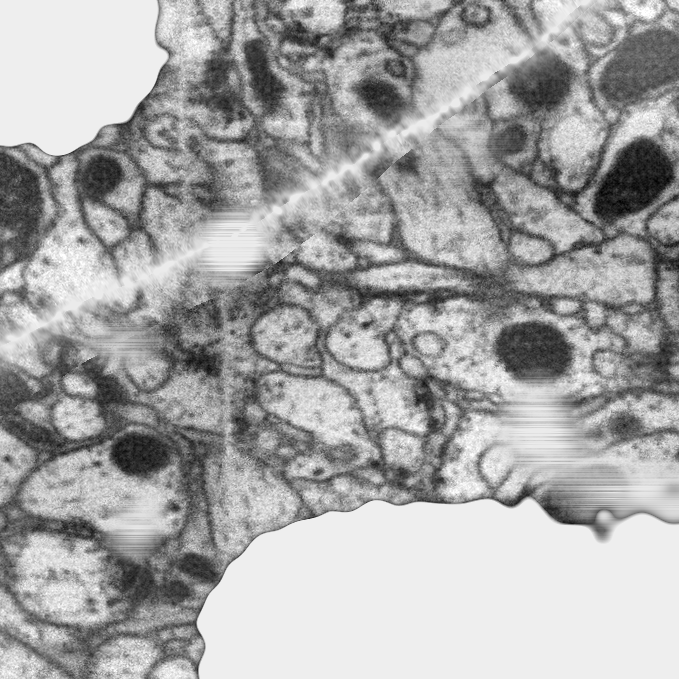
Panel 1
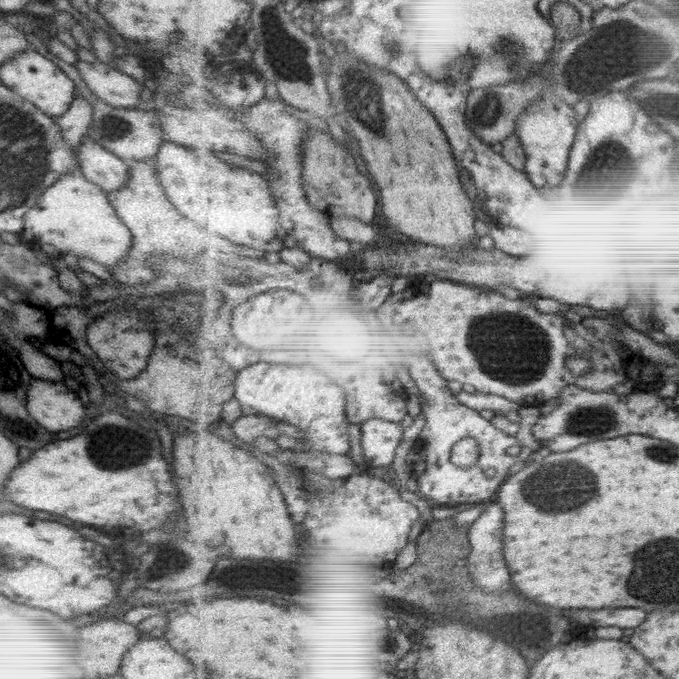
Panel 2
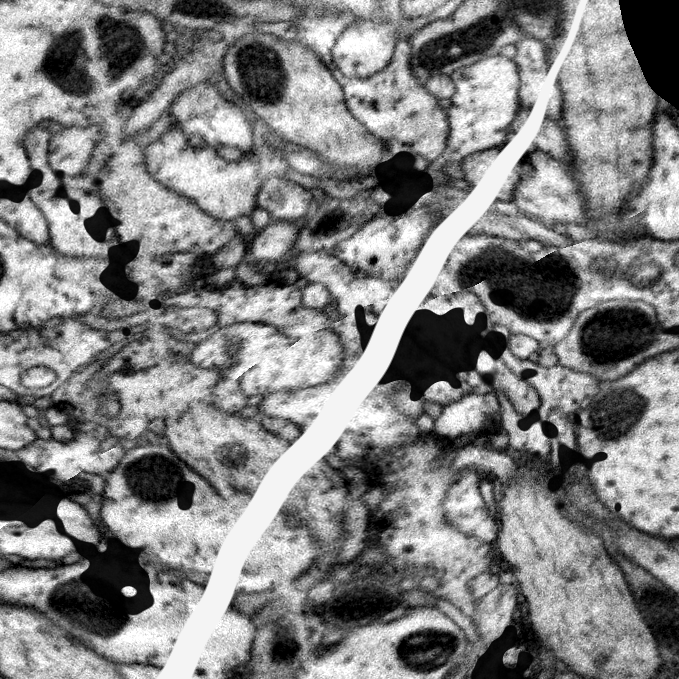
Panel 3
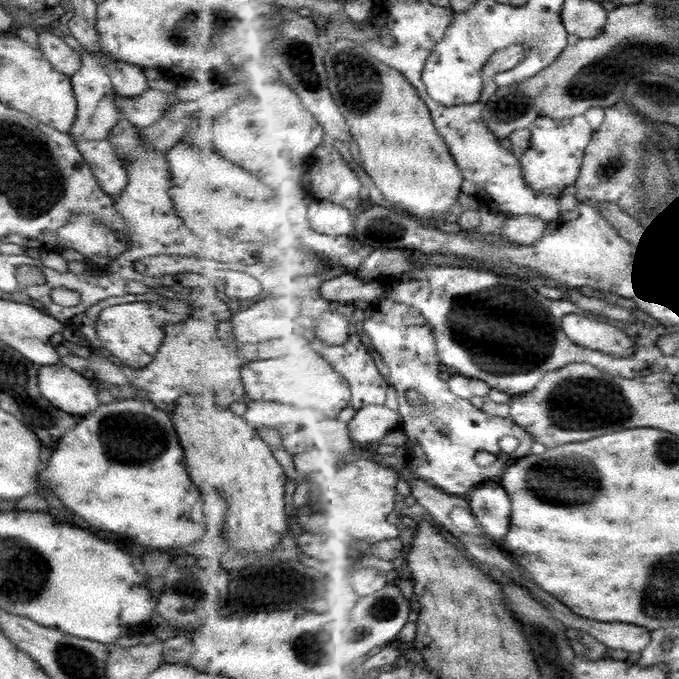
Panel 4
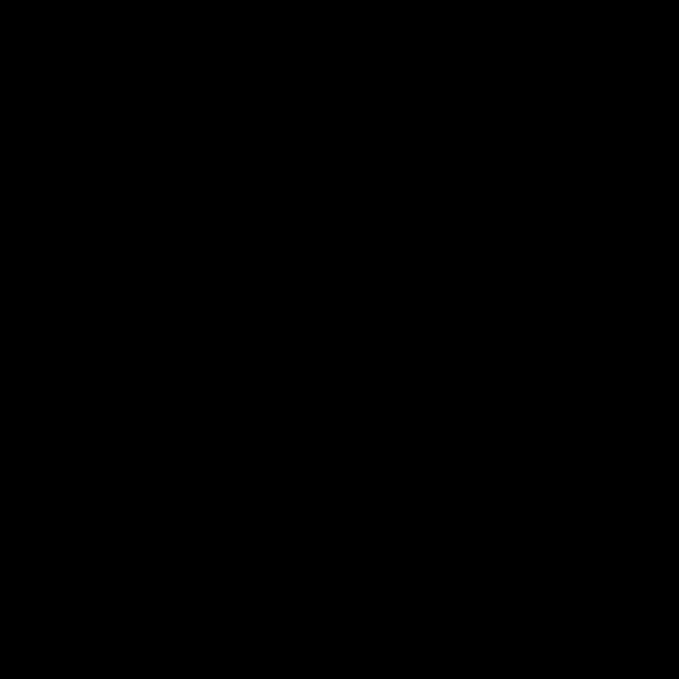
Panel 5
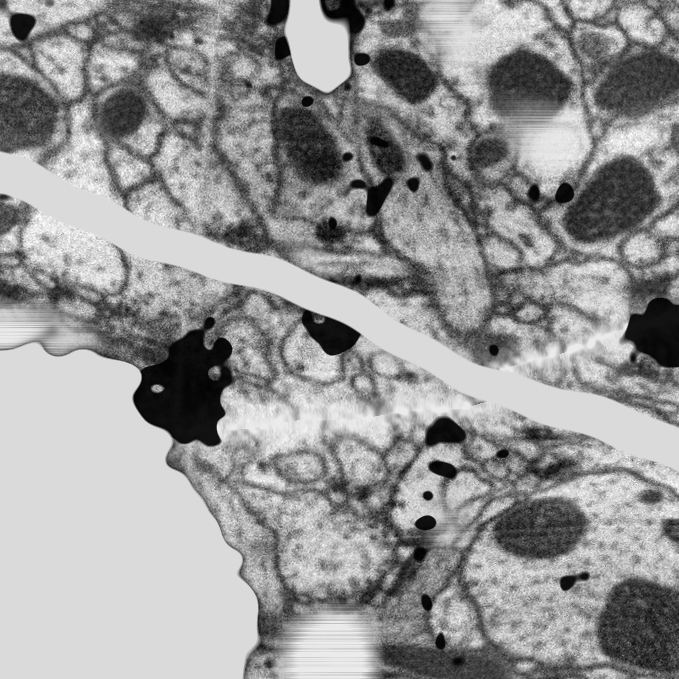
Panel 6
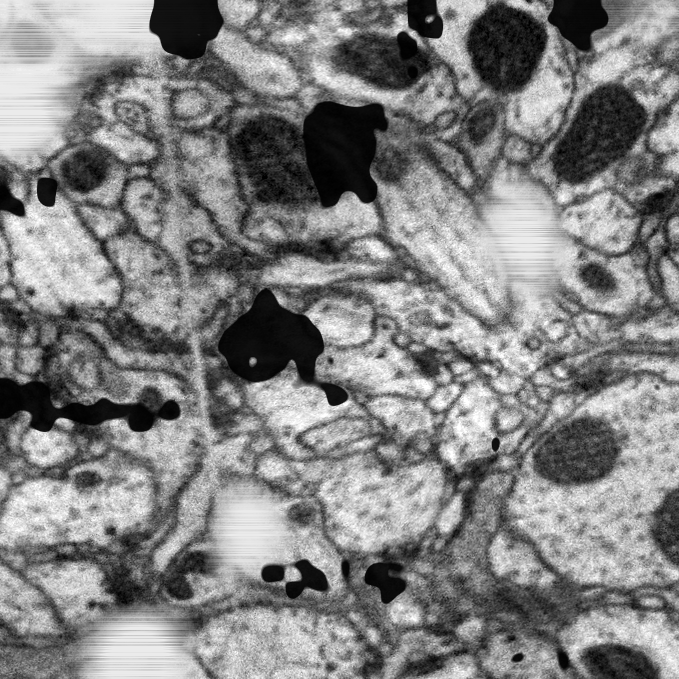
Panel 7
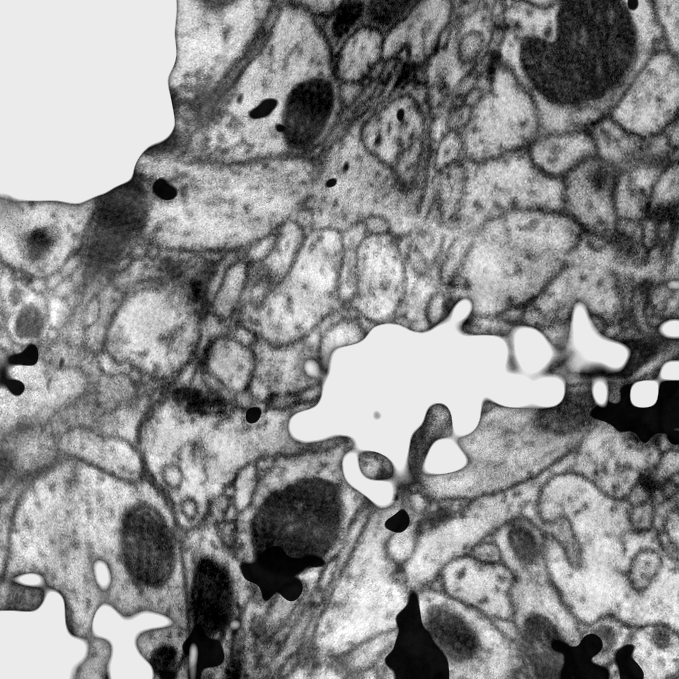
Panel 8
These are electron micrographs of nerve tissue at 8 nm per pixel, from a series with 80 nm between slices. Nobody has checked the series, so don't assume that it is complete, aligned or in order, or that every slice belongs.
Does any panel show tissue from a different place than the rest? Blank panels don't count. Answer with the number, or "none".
none

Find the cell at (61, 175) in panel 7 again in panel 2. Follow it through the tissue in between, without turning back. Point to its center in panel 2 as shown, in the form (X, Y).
(131, 133)

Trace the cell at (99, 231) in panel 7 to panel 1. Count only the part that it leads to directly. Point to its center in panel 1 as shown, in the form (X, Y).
(110, 227)

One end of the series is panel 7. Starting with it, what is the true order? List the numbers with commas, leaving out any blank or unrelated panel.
7, 6, 1, 2, 8, 4, 3

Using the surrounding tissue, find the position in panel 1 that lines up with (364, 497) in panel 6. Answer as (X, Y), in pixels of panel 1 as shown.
(407, 478)

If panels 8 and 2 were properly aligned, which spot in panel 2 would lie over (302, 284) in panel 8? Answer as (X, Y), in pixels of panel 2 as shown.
(296, 395)

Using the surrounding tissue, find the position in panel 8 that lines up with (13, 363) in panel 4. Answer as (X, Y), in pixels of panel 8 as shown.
(390, 10)

